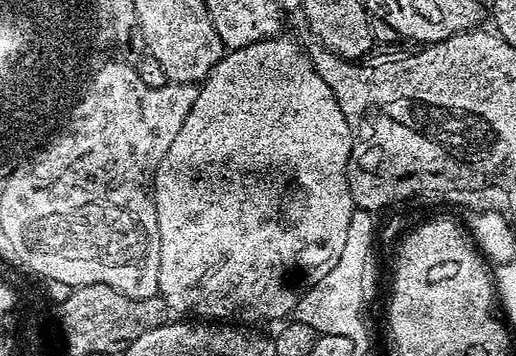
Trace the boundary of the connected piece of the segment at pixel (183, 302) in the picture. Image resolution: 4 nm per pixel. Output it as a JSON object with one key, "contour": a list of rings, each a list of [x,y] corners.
{"contour":[[[277,34],[268,40],[254,42],[250,46],[225,51],[223,58],[208,71],[208,75],[204,77],[199,85],[198,98],[194,98],[194,106],[190,106],[190,114],[186,114],[186,122],[182,122],[182,130],[178,130],[174,142],[170,142],[170,150],[166,150],[166,158],[162,158],[162,162],[156,171],[156,178],[152,181],[152,200],[156,203],[158,238],[160,239],[160,261],[158,262],[158,286],[160,290],[158,294],[173,313],[185,312],[188,315],[185,317],[188,318],[203,318],[208,322],[235,322],[241,326],[260,326],[262,322],[272,322],[272,312],[280,312],[285,318],[291,317],[301,294],[310,286],[314,286],[314,282],[326,278],[326,274],[330,274],[330,270],[342,254],[342,245],[346,242],[346,229],[350,226],[350,218],[354,211],[352,195],[348,189],[348,159],[352,149],[350,126],[346,122],[346,114],[342,114],[342,106],[338,106],[338,98],[334,98],[330,86],[326,86],[326,82],[322,82],[318,70],[314,70],[311,55],[306,54],[305,49],[304,52],[300,49],[298,41],[291,40],[290,37],[284,35]]]}

